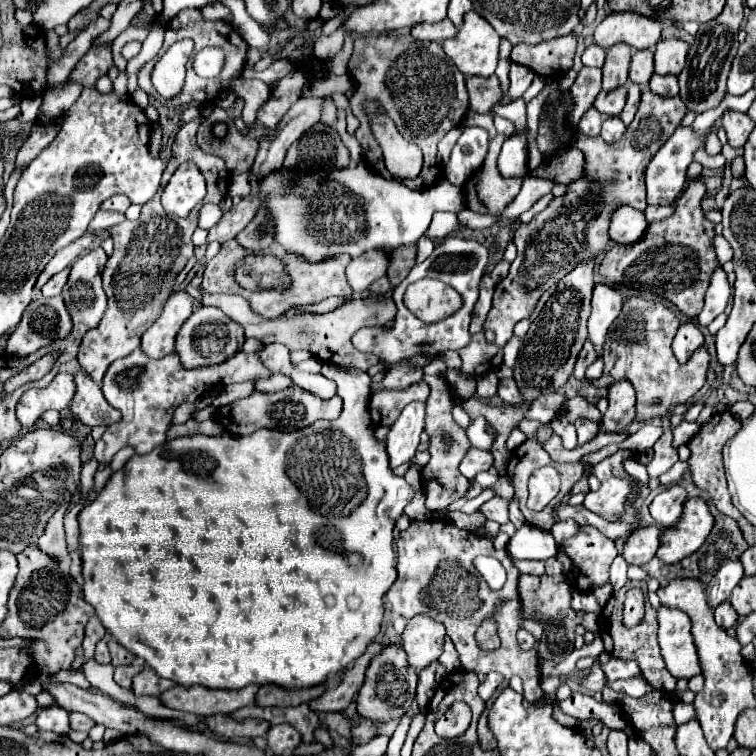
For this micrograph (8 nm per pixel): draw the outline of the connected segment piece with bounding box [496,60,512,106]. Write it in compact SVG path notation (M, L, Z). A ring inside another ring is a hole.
M500 60L498 62L498 68L496 68L496 76L502 84L502 98L500 98L500 104L510 104L512 100L508 100L508 70L510 70L510 60Z

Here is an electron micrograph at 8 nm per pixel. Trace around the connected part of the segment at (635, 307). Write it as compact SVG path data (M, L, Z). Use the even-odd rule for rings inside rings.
M638 296L624 300L624 308L610 326L606 344L604 344L604 374L598 380L592 380L596 388L608 388L612 382L630 380L636 390L635 420L646 422L658 416L668 416L678 404L684 404L694 396L706 382L706 372L710 364L710 354L706 346L698 348L692 358L682 366L674 352L672 340L680 328L680 318L660 302L648 302ZM642 324L646 336L642 340Z

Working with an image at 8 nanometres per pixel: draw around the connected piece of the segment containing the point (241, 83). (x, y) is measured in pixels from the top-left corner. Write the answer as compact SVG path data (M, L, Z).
M236 79L230 88L237 96L244 100L244 110L242 110L242 120L244 124L254 124L258 109L268 99L271 88L259 79L245 80Z

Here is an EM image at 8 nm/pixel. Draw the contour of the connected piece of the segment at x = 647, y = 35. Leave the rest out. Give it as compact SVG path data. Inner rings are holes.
M616 12L608 14L596 28L594 42L604 50L618 42L624 42L634 50L644 50L658 44L660 30L662 26L658 26L658 20L650 20L634 12Z

